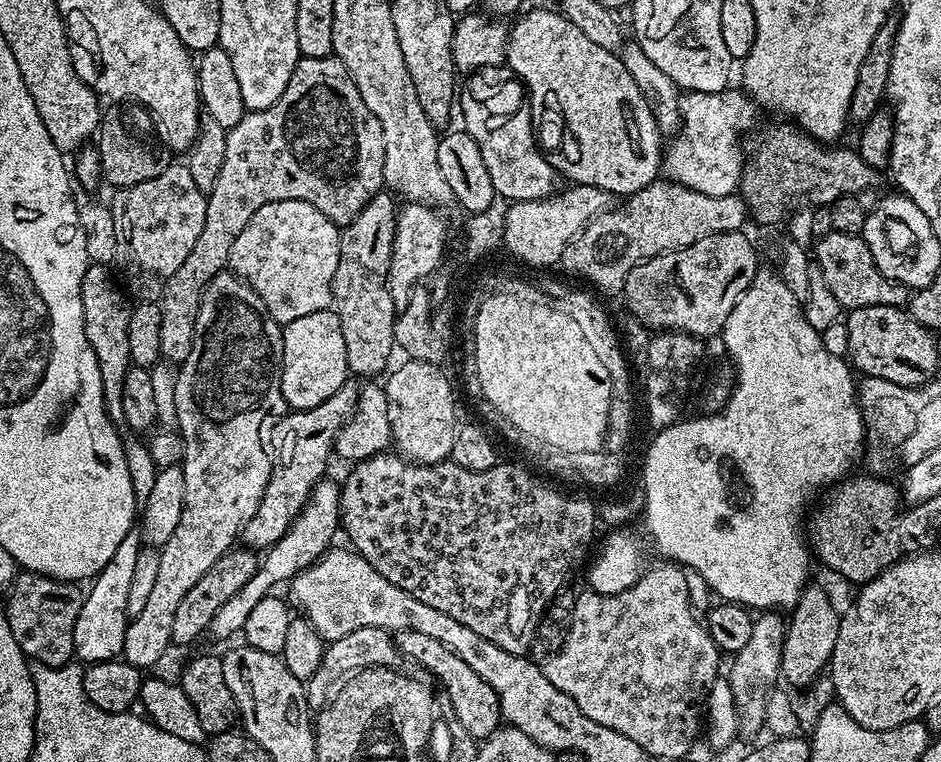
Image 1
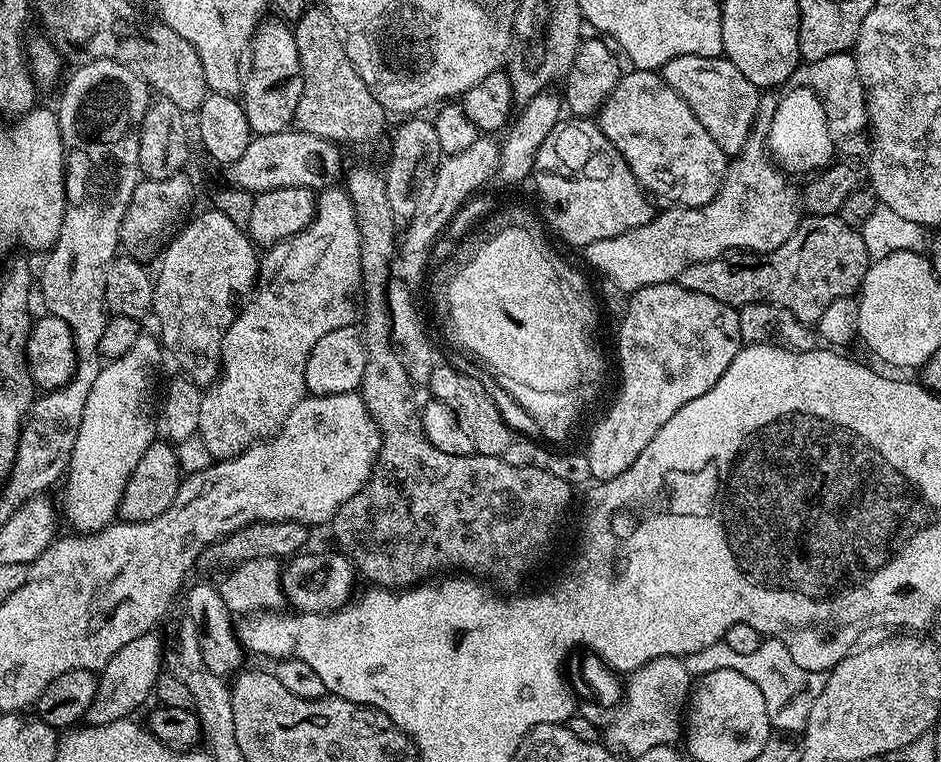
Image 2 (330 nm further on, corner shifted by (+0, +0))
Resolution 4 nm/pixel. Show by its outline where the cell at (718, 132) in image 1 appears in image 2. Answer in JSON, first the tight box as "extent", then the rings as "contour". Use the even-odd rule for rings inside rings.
{"extent":[791,51,868,142],"contour":[[[851,51],[801,63],[792,76],[791,83],[796,86],[807,85],[820,96],[828,115],[830,134],[836,142],[844,142],[850,136],[861,135],[868,128],[868,97],[864,84],[860,81],[856,57]]]}

